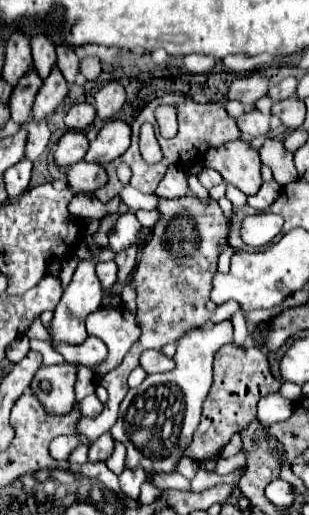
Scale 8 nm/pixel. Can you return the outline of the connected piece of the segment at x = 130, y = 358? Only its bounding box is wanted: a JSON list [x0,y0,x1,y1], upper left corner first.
[78,196,240,442]

